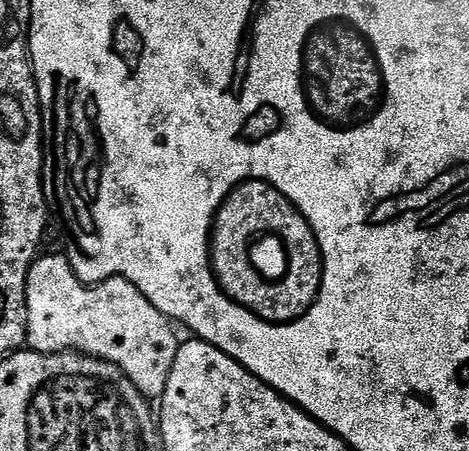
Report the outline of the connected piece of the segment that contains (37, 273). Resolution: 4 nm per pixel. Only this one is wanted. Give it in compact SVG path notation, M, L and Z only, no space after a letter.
M48 254L37 257L36 261L32 263L32 271L28 273L28 342L31 349L42 350L45 352L81 352L91 354L93 357L102 358L105 361L112 362L141 390L144 394L149 394L150 397L159 399L163 395L170 372L174 368L174 360L180 351L180 343L182 341L181 335L176 335L177 327L170 321L168 315L163 314L159 308L156 307L149 300L145 294L133 282L128 282L124 278L110 278L106 282L97 282L89 284L83 282L76 274L75 265L70 261L67 262L60 254Z

